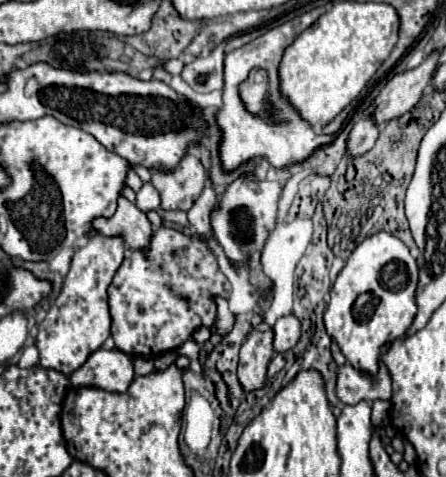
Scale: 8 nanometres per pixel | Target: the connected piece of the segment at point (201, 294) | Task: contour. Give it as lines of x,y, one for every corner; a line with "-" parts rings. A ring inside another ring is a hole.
156,229
152,247
146,253
128,251
108,287
116,349
130,357
156,357
164,351
178,349
184,341
192,339
196,327
210,327
214,323
216,305
210,301
212,295
230,297
230,283
218,273
216,257
208,243
186,237
176,229

